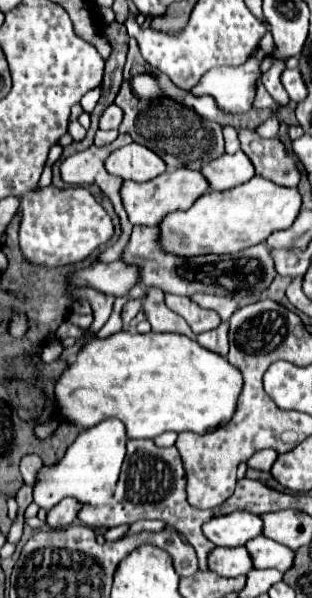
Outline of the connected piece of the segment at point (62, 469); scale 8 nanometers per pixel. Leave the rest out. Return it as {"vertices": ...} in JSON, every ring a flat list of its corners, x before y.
{"vertices":[[105,420,83,430,55,466,41,466,33,486,33,502,45,510,51,510,63,498,75,498,79,504,105,504,111,500,119,478,121,462,125,458,125,442,125,426,117,420]]}

